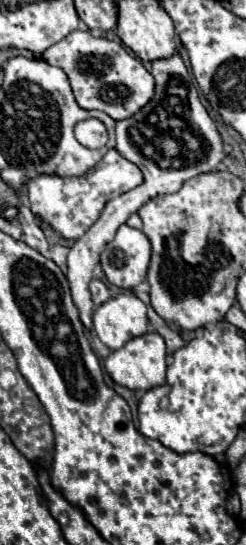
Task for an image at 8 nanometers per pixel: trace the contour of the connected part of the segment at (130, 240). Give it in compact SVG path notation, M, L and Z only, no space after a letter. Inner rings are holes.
M122 224L116 238L100 254L100 262L110 284L132 290L146 278L150 242L140 230Z

